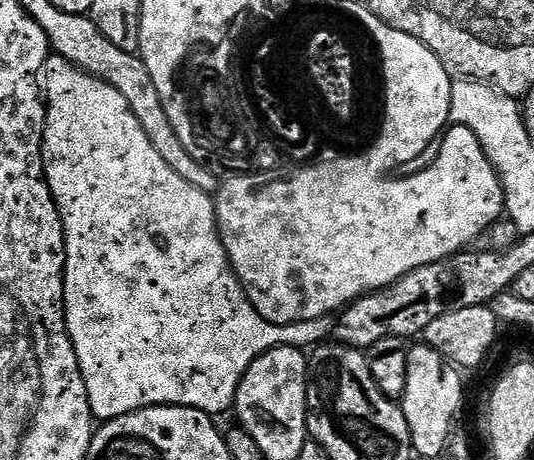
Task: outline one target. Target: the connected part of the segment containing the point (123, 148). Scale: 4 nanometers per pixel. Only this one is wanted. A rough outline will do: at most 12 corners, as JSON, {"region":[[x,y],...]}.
{"region":[[51,53],[43,168],[96,420],[234,408],[334,332],[253,309],[215,199]]}

